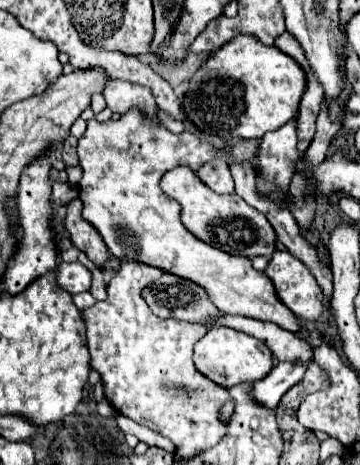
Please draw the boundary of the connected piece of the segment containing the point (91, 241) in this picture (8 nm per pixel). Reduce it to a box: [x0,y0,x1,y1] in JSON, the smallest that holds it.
[62,199,108,267]

